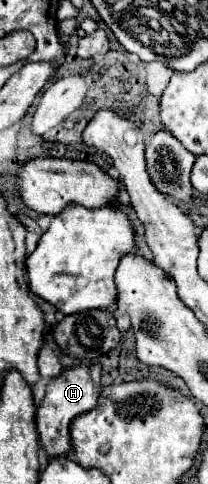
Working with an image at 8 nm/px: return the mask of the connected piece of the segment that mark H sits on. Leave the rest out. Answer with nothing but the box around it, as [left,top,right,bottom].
[36,363,102,457]

